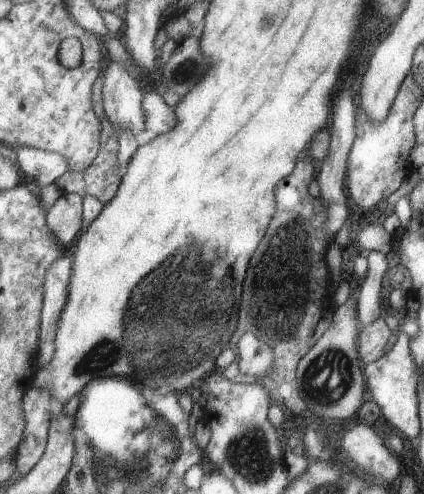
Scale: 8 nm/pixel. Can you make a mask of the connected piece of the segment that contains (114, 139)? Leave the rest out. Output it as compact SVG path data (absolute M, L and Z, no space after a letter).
M104 76L99 77L94 88L94 103L97 112L99 113L103 127L102 134L102 149L99 156L95 159L94 165L85 172L74 172L68 170L65 176L62 176L57 184L63 190L63 193L79 193L84 197L89 194L95 196L101 200L105 205L108 205L120 191L120 186L125 173L120 170L120 142L119 135L117 134L114 122L111 122L109 118L106 102L104 97L104 86L106 85L106 78Z

